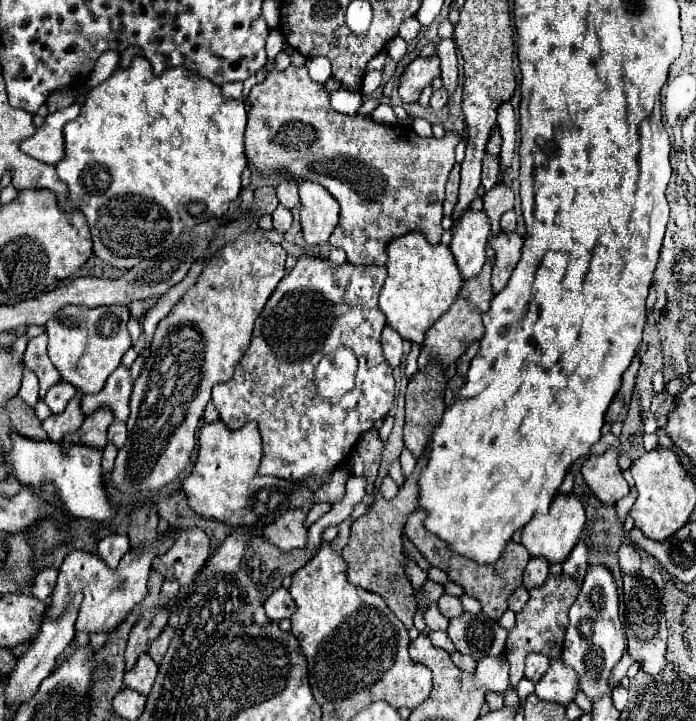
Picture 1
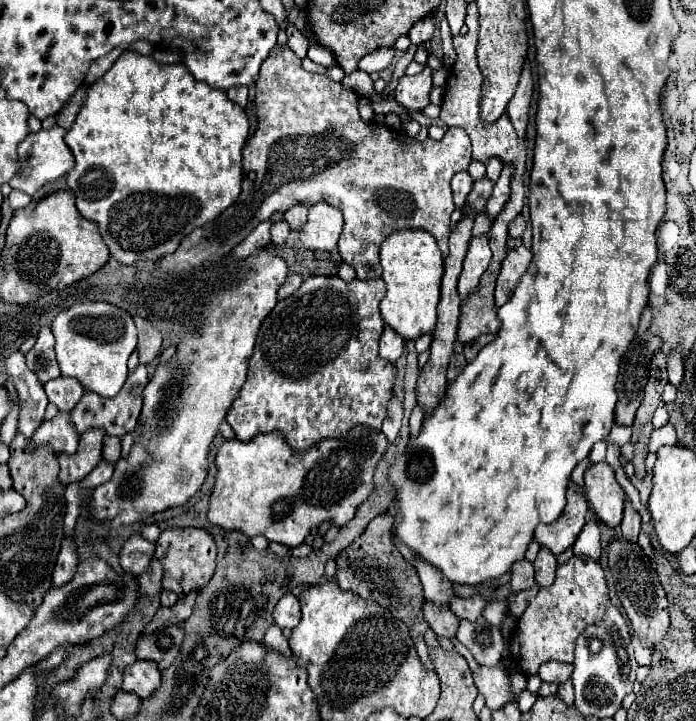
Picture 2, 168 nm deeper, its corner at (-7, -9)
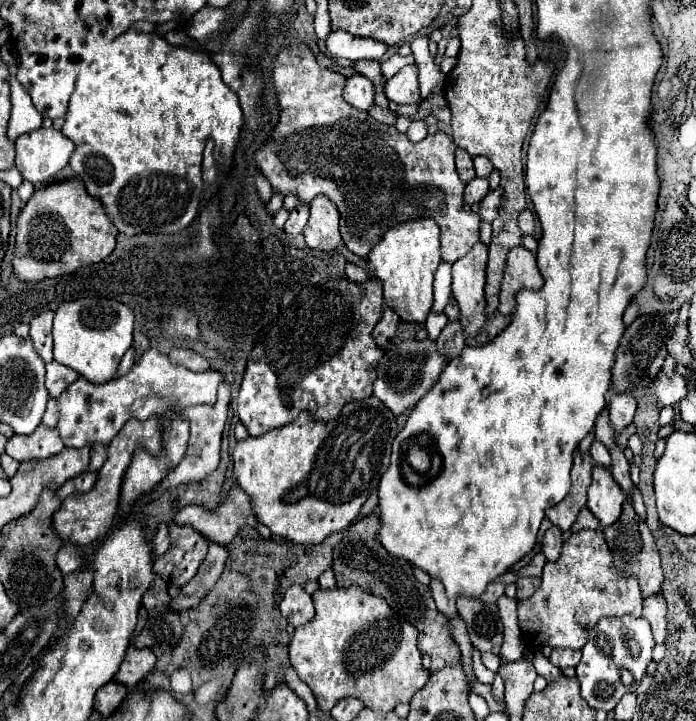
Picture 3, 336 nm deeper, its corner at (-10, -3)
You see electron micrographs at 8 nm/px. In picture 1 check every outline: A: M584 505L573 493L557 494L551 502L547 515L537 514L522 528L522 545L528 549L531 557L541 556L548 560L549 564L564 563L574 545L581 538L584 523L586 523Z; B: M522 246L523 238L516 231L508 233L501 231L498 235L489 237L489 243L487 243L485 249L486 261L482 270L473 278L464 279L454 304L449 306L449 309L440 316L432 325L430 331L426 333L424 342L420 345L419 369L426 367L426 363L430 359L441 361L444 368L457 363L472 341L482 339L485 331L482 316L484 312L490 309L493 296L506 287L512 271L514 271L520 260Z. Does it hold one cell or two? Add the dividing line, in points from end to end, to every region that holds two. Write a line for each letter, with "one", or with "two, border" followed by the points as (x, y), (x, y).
A: one
B: two, border (490, 242), (494, 251), (494, 260), (490, 271), (490, 285), (494, 294)

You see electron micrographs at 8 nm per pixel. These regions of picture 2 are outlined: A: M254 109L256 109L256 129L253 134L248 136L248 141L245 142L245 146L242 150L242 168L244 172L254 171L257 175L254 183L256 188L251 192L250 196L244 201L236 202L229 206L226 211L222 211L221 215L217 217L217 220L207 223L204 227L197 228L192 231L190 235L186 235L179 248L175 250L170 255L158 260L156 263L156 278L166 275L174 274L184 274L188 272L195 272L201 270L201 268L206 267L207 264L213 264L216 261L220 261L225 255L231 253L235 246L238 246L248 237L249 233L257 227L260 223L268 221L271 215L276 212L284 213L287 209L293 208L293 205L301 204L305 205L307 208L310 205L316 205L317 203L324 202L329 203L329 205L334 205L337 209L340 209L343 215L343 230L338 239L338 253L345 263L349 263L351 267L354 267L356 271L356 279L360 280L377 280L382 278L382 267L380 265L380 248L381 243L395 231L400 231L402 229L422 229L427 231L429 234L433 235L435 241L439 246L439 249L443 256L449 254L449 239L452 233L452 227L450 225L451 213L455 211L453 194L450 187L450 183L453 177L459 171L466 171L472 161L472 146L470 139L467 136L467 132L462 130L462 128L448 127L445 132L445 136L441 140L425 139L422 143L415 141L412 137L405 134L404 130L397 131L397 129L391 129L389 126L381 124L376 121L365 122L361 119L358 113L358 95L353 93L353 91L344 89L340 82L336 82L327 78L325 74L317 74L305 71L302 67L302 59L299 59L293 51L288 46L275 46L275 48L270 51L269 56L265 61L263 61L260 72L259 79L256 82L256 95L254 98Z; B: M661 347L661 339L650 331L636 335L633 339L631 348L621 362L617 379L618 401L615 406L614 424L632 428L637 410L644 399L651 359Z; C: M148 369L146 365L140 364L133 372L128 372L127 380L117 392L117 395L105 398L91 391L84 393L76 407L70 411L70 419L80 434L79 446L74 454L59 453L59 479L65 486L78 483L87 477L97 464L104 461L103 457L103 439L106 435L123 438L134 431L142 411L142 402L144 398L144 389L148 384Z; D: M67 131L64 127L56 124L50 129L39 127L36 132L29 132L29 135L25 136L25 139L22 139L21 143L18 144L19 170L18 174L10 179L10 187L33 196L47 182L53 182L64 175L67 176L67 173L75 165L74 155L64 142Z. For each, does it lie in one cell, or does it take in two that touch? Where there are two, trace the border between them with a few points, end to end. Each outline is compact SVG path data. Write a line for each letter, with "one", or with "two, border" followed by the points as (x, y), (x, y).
A: one
B: one
C: two, border (80, 434), (92, 427), (100, 427), (106, 434)
D: one

